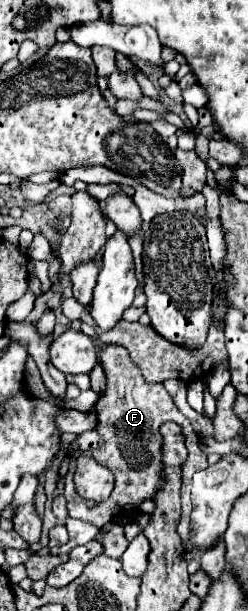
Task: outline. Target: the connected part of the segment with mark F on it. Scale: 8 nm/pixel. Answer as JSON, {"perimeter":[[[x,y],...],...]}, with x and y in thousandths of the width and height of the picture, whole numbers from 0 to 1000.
{"perimeter":[[[448,563],[440,570],[399,576],[407,599],[431,612],[431,638],[391,658],[391,707],[415,714],[415,730],[391,736],[355,738],[355,745],[375,746],[391,756],[431,763],[464,776],[464,802],[431,815],[431,822],[383,825],[375,831],[351,831],[351,822],[319,815],[302,805],[294,779],[306,769],[306,758],[286,758],[270,777],[258,781],[262,795],[254,812],[270,818],[270,835],[278,845],[294,848],[335,848],[343,854],[383,858],[407,864],[423,854],[448,854],[480,841],[536,841],[560,838],[569,825],[585,818],[625,818],[625,809],[649,799],[657,789],[657,750],[649,750],[649,730],[657,730],[657,714],[641,700],[665,691],[706,691],[730,697],[730,710],[746,717],[754,730],[754,753],[738,756],[730,766],[730,825],[738,825],[738,841],[730,854],[714,861],[722,877],[754,877],[754,858],[762,858],[762,841],[770,841],[770,779],[794,769],[835,766],[835,743],[802,733],[802,710],[778,704],[770,691],[714,671],[690,645],[665,638],[657,628],[593,628],[577,622],[569,606],[544,599],[544,592],[520,586],[520,576],[496,566]]]}

